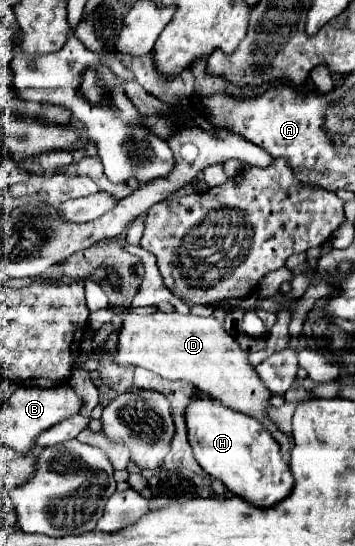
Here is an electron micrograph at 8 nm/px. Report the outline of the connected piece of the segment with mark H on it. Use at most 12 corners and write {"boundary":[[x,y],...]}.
{"boundary":[[197,393],[185,409],[197,463],[233,495],[275,505],[293,487],[253,417]]}

